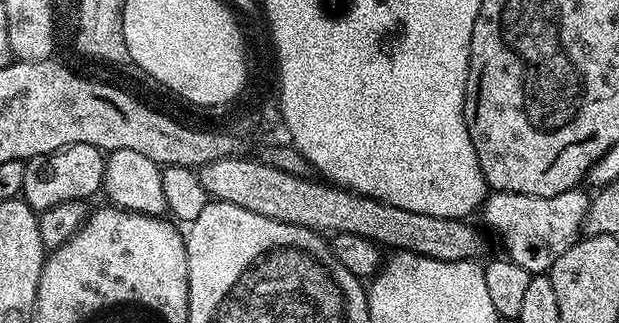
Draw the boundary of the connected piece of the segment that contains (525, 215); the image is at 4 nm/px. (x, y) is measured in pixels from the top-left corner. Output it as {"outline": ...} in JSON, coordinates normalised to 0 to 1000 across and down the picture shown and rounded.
{"outline":[[[943,585],[901,598],[895,610],[795,591],[779,632],[780,700],[808,737],[813,786],[827,802],[830,820],[850,833],[861,854],[876,851],[890,842],[895,808],[901,808],[901,796],[939,737],[952,625],[952,594]]]}

